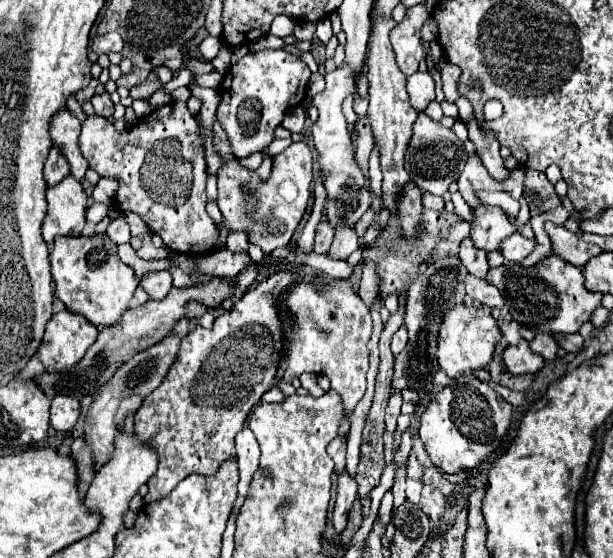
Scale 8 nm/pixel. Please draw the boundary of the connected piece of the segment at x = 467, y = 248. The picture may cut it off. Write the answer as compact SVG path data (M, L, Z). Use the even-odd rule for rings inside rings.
M469 237L461 243L459 259L463 261L463 265L467 267L467 271L469 271L471 275L475 275L475 277L479 277L479 279L485 279L485 275L487 275L487 271L489 271L487 251L483 251L483 249L475 249Z

